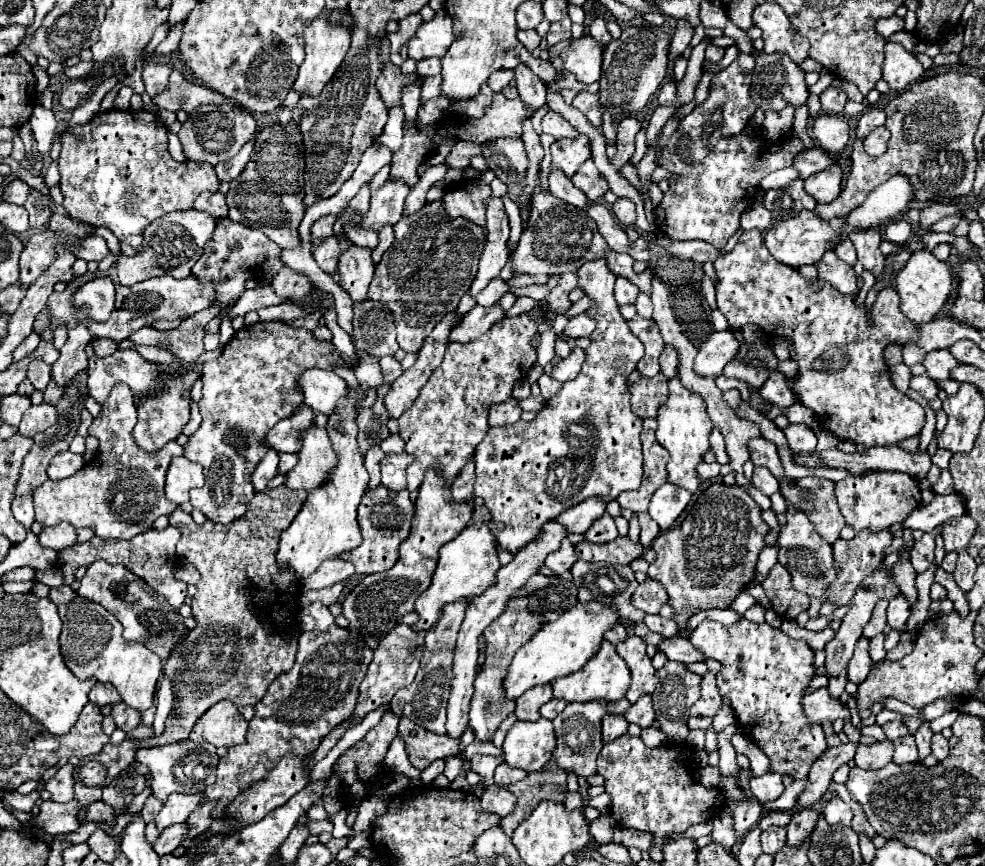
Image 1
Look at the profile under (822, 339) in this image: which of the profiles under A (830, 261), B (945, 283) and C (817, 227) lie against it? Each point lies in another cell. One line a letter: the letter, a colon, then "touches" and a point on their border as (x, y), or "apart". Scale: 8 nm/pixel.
A: touches (835, 287)
B: touches (900, 309)
C: touches (773, 255)

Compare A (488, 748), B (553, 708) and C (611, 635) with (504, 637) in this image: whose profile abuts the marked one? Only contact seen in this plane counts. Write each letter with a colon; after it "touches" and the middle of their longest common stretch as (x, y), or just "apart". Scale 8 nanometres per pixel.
A: touches (483, 741)
B: apart
C: apart

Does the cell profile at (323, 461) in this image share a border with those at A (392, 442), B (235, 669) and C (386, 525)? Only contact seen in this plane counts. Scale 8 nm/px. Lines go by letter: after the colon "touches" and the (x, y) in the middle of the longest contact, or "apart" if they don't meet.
A: apart
B: touches (295, 489)
C: apart

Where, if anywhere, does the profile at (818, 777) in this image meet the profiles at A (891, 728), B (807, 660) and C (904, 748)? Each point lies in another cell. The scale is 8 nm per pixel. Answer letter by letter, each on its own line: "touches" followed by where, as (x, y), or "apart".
A: apart
B: touches (813, 763)
C: apart

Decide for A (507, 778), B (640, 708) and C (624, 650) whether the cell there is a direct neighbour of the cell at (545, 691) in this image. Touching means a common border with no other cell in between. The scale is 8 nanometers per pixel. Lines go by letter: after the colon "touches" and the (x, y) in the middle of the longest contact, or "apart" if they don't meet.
A: apart
B: apart
C: apart

